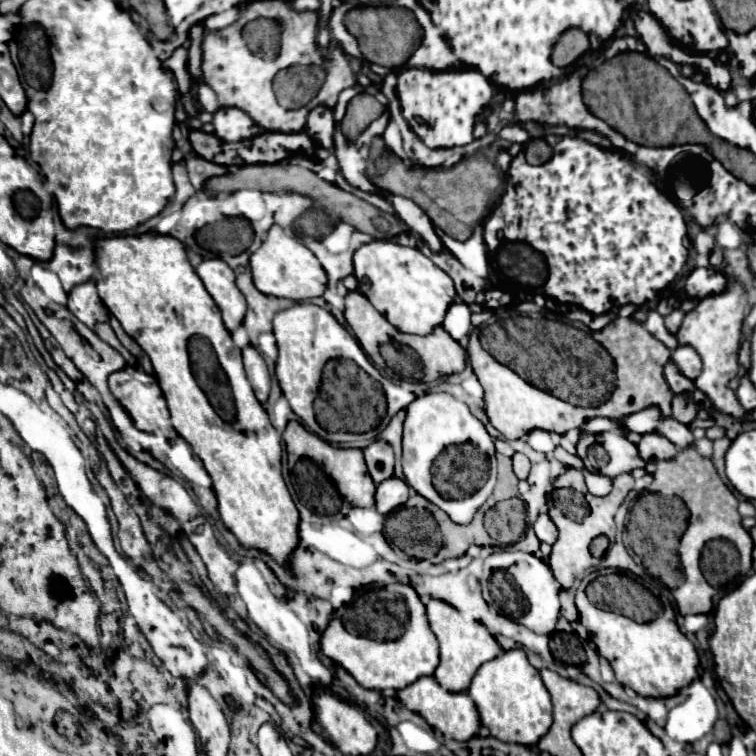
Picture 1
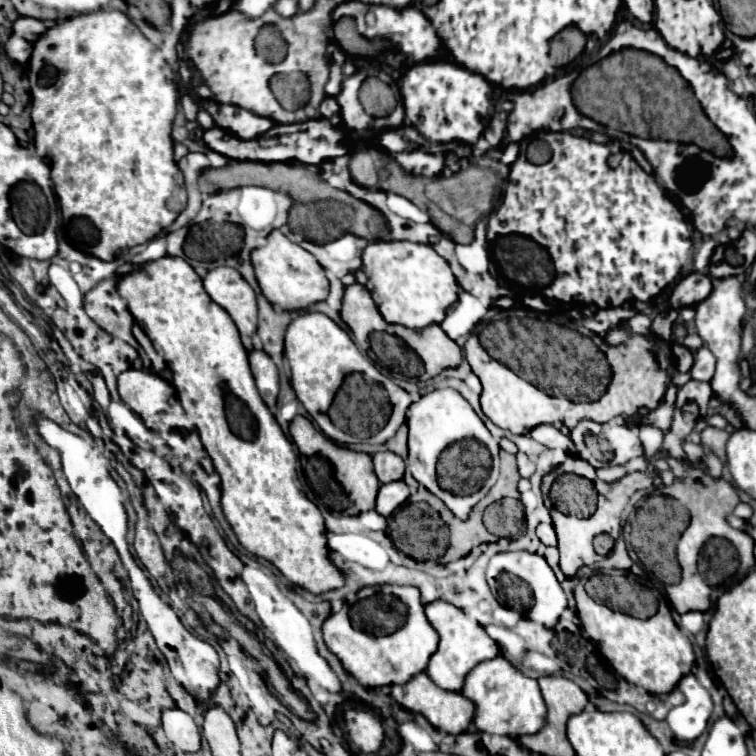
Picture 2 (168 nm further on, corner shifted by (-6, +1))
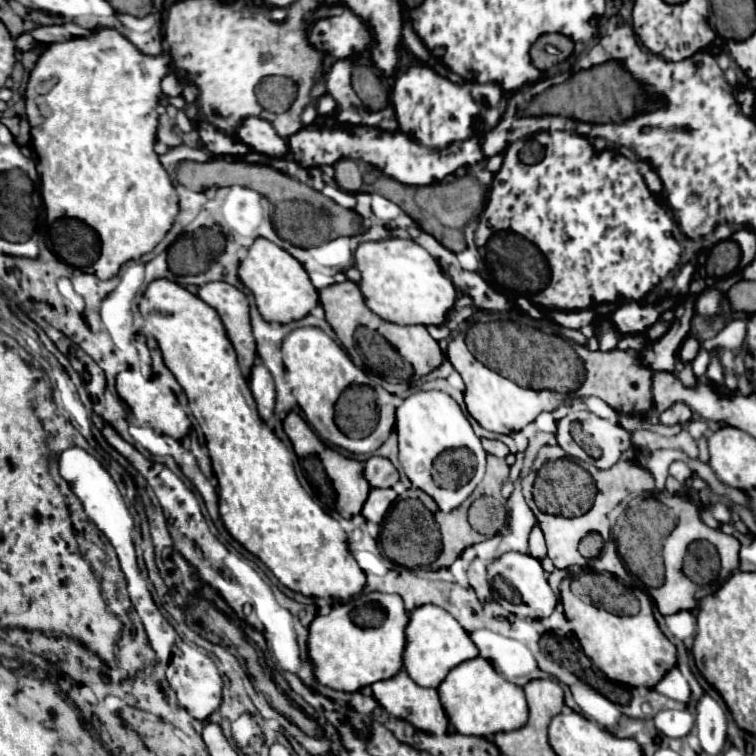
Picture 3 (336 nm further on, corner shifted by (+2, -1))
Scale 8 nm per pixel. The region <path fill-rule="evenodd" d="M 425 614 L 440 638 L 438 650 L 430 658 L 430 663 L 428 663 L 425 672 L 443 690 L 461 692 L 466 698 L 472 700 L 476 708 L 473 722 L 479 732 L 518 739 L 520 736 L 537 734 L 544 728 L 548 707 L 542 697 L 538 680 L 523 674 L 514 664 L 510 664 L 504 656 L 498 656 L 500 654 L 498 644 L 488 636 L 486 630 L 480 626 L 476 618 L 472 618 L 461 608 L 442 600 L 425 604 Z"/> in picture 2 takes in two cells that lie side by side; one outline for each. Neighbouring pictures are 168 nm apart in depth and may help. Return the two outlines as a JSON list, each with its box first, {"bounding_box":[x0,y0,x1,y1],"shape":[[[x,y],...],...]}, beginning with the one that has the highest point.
[{"bounding_box":[425,600,500,692],"shape":[[[435,600],[435,602],[425,604],[425,614],[440,638],[438,650],[430,658],[425,672],[443,690],[461,692],[470,670],[473,670],[480,662],[496,658],[500,654],[500,648],[495,640],[488,636],[476,618],[472,618],[470,614],[449,602]]]},{"bounding_box":[461,656,548,739],"shape":[[[504,656],[480,662],[470,670],[461,694],[474,703],[476,711],[473,722],[479,732],[518,739],[520,736],[537,734],[546,725],[548,707],[538,680],[523,674]]]}]

